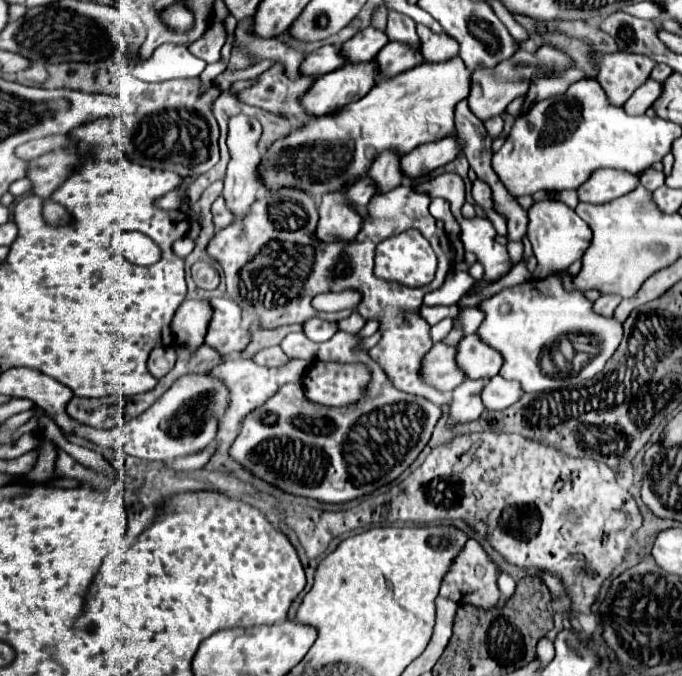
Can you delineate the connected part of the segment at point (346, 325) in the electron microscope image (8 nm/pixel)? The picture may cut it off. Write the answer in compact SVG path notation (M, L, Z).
M352 312L348 318L344 318L344 320L338 322L338 328L344 330L344 332L350 332L350 334L356 334L364 324L366 322L362 320L361 315L358 312Z

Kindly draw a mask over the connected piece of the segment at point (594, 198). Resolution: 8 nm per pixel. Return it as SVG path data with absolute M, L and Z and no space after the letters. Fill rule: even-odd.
M598 169L578 188L578 198L590 204L604 204L634 190L638 178L626 171Z

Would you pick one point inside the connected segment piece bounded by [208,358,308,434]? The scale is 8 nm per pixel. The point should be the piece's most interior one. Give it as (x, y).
(249, 384)

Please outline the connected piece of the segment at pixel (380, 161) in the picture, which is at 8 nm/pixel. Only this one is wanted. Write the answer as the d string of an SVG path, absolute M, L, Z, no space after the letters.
M390 150L382 152L374 160L372 168L368 170L368 176L374 182L376 194L384 194L386 190L392 190L394 186L400 186L402 178L404 178L400 174L400 158L394 152L390 152Z

